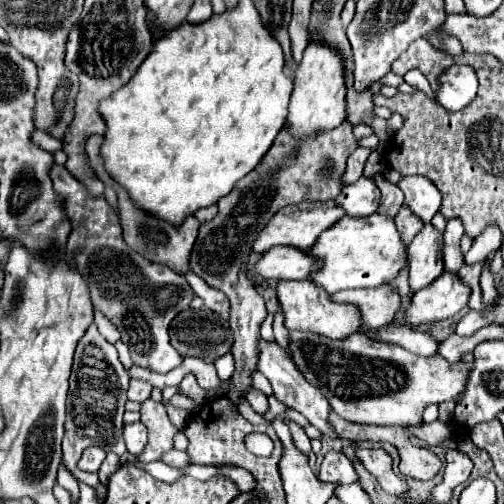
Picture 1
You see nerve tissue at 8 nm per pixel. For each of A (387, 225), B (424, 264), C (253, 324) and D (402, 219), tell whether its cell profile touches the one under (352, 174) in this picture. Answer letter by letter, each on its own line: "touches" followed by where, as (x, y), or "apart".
A: apart
B: apart
C: touches (345, 166)
D: apart

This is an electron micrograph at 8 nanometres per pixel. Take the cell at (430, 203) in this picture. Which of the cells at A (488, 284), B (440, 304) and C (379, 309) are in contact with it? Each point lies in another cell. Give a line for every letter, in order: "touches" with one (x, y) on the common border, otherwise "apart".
A: apart
B: apart
C: apart

